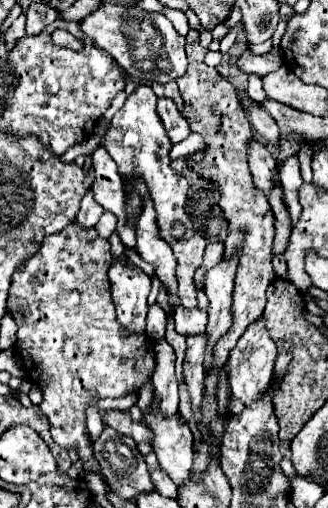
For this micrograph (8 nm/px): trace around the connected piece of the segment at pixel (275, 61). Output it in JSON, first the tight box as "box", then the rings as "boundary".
{"box":[237,48,283,78],"boundary":[[[273,48],[267,56],[253,56],[253,54],[245,52],[245,54],[241,54],[239,60],[237,60],[237,68],[239,68],[241,72],[245,72],[247,76],[257,74],[259,78],[267,76],[269,72],[279,70],[281,64],[283,64],[281,54],[279,54],[279,50],[275,50],[275,48]]]}

